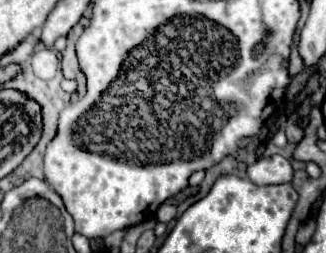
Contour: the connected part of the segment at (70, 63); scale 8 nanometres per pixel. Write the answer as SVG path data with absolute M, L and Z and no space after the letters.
M81 25L73 27L73 31L67 35L67 49L63 51L63 57L61 57L61 65L63 65L63 77L65 79L75 79L75 73L79 71L79 63L77 63L77 57L75 57L75 39L79 37L81 33Z

